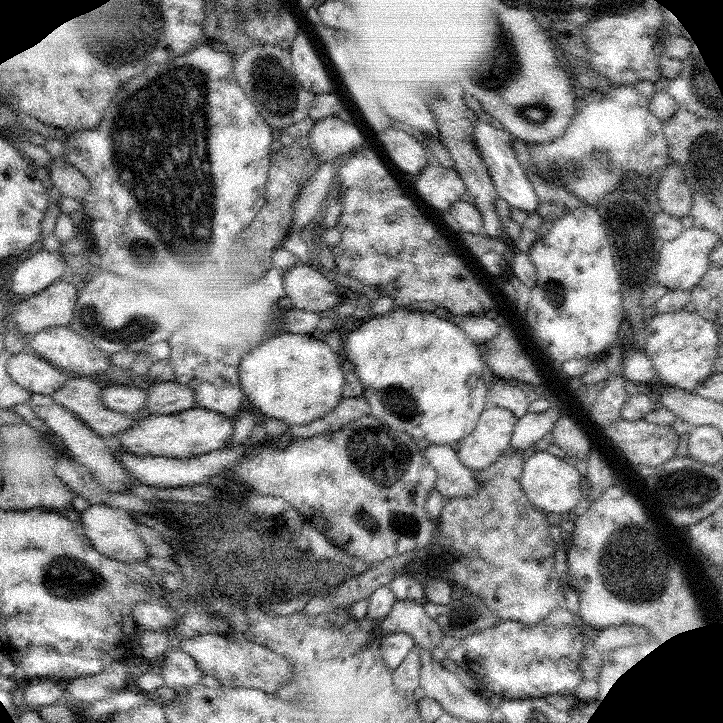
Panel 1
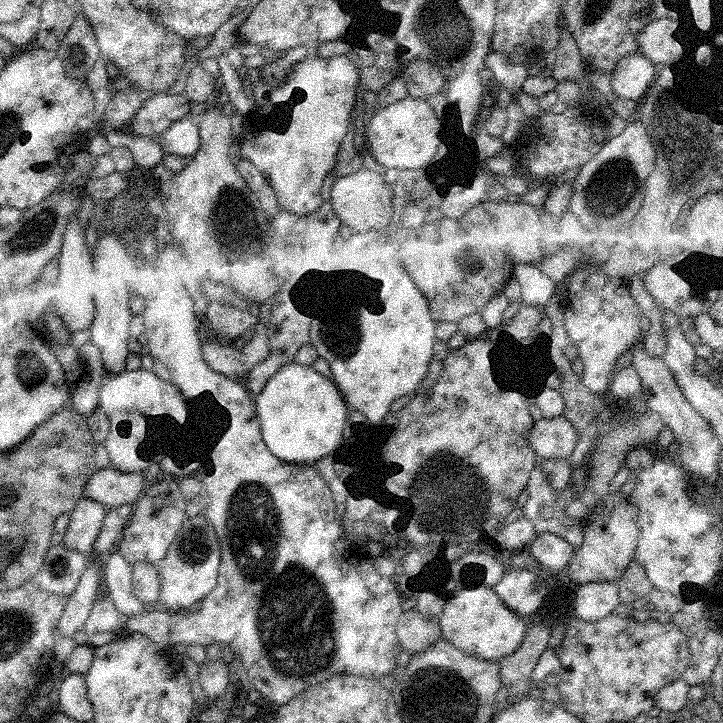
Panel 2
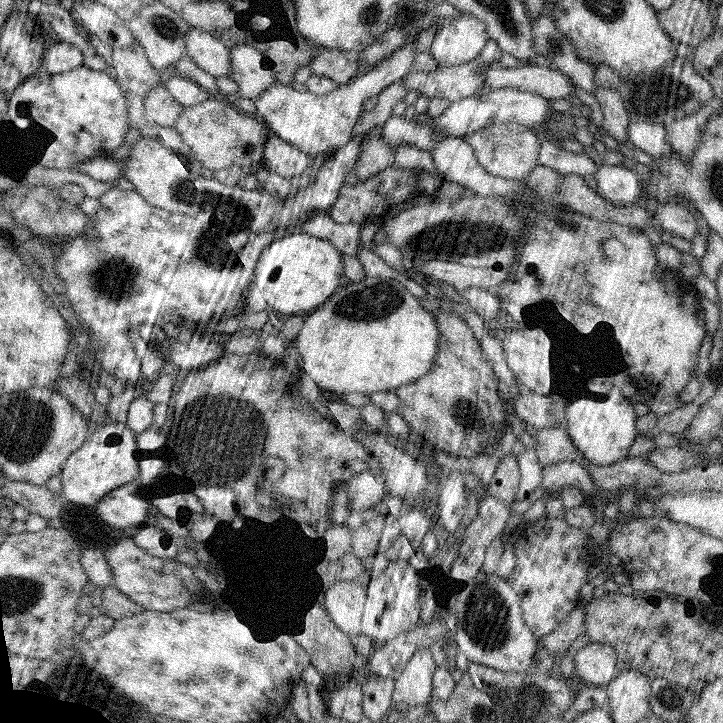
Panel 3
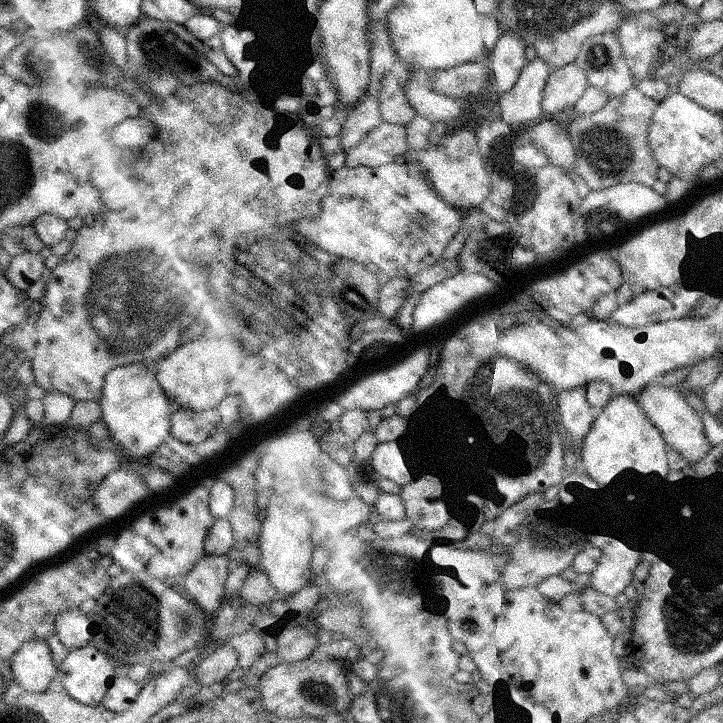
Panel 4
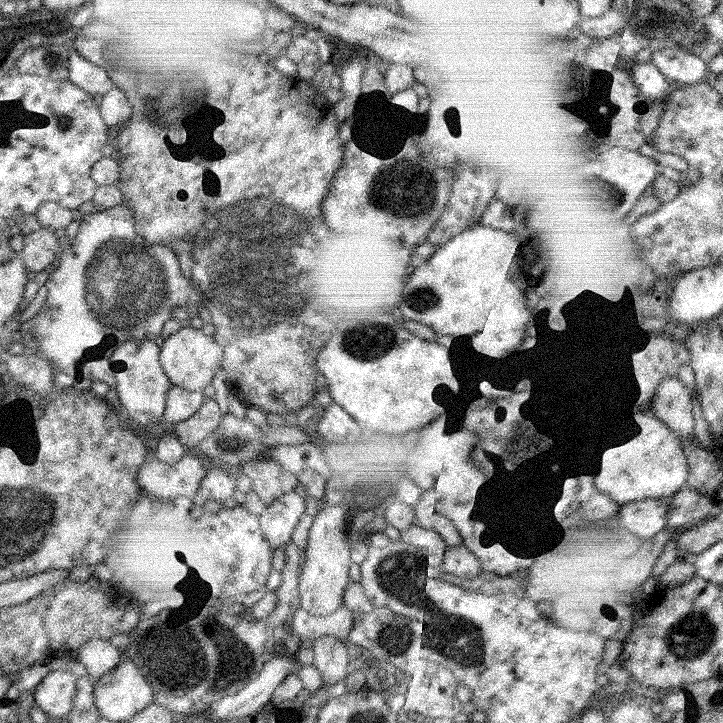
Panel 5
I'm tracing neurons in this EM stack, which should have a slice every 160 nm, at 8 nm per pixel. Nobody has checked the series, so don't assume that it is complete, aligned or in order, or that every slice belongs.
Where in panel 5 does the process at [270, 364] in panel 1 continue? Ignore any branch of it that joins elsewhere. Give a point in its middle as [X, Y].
[482, 279]

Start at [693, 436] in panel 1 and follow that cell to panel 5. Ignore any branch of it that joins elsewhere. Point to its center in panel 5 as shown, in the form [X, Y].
[99, 656]

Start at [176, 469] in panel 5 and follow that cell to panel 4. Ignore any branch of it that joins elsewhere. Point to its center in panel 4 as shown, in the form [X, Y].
[123, 497]

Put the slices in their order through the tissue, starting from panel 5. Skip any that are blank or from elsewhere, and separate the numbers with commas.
5, 4, 3, 2, 1

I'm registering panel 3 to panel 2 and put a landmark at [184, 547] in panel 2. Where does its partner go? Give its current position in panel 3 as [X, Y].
[189, 153]

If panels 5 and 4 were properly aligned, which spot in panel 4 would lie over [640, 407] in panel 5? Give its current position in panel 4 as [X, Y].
[622, 395]

